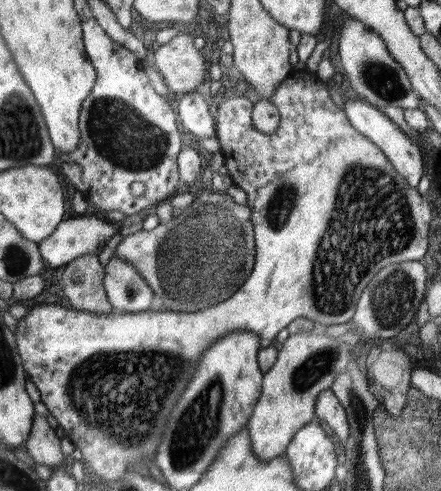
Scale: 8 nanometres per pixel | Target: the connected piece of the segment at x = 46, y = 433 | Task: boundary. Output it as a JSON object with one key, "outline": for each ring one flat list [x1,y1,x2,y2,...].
{"outline":[[36,413,24,448,35,462,46,465,53,472,59,470,59,465,65,461,65,454,61,452,60,439,55,430,49,426,45,417]]}

